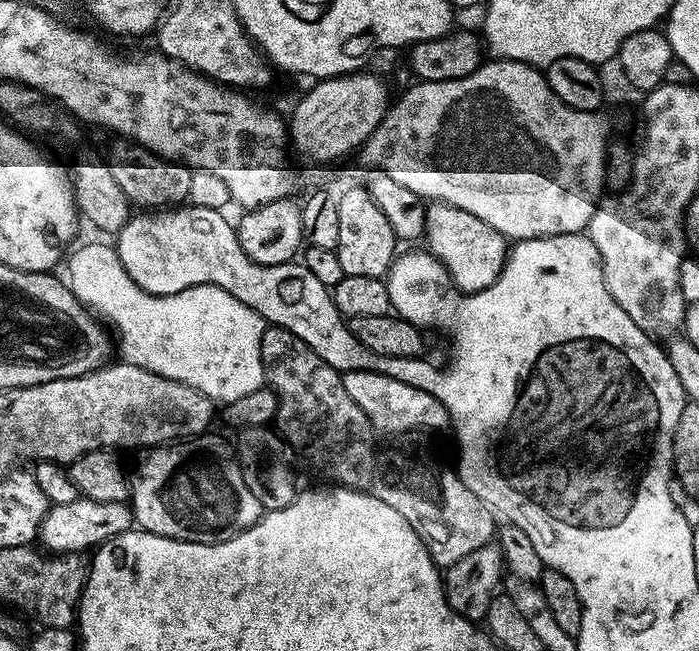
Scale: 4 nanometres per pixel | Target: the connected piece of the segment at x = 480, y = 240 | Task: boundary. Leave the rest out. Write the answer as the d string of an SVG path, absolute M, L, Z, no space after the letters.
M432 202L424 210L423 243L428 243L427 251L442 265L443 271L450 274L452 283L461 293L481 292L490 287L508 261L510 241L494 226L482 222L482 218L474 218L467 210L458 206Z

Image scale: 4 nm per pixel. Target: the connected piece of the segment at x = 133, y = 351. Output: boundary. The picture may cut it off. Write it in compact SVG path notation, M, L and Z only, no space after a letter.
M88 242L71 254L66 283L80 304L97 317L103 318L109 325L112 323L120 331L118 356L120 352L121 361L138 366L142 370L150 370L162 378L182 382L220 406L238 402L238 398L246 398L246 394L254 394L259 388L265 387L260 347L266 321L250 306L238 302L237 298L226 290L214 285L194 285L180 293L155 296L154 293L140 288L130 278L115 247L104 242Z

